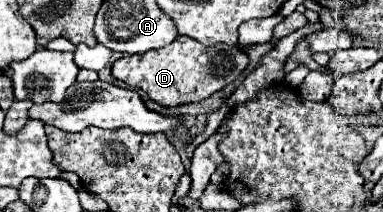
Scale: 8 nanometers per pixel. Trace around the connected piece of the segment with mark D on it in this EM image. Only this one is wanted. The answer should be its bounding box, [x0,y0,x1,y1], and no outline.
[112,35,250,105]

